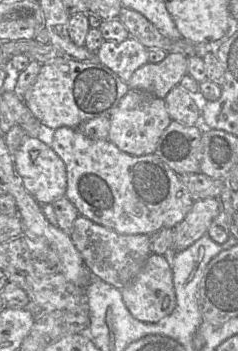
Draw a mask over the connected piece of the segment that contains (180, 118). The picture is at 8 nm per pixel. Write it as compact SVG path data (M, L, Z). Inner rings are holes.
M178 84L164 100L172 120L188 126L200 125L202 103L205 101L199 92L190 92Z

